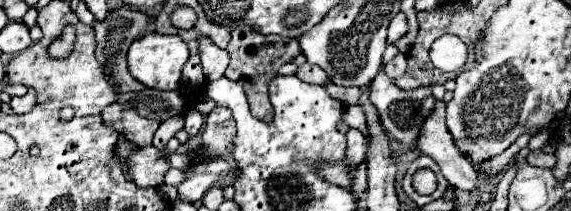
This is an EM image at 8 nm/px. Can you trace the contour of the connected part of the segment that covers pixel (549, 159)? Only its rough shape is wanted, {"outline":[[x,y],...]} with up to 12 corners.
{"outline":[[541,149],[527,155],[527,163],[535,167],[551,169],[555,155],[543,153]]}

